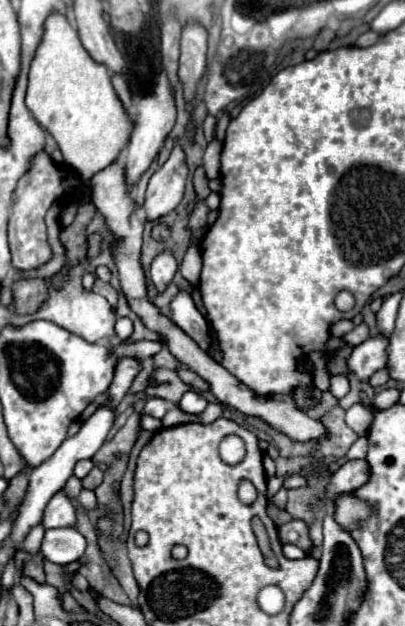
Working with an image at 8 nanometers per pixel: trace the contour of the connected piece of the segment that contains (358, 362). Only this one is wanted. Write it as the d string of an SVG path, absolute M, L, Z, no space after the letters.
M383 334L355 346L353 354L347 360L349 370L357 374L361 380L369 380L373 372L387 366L387 346L389 346L389 338Z

